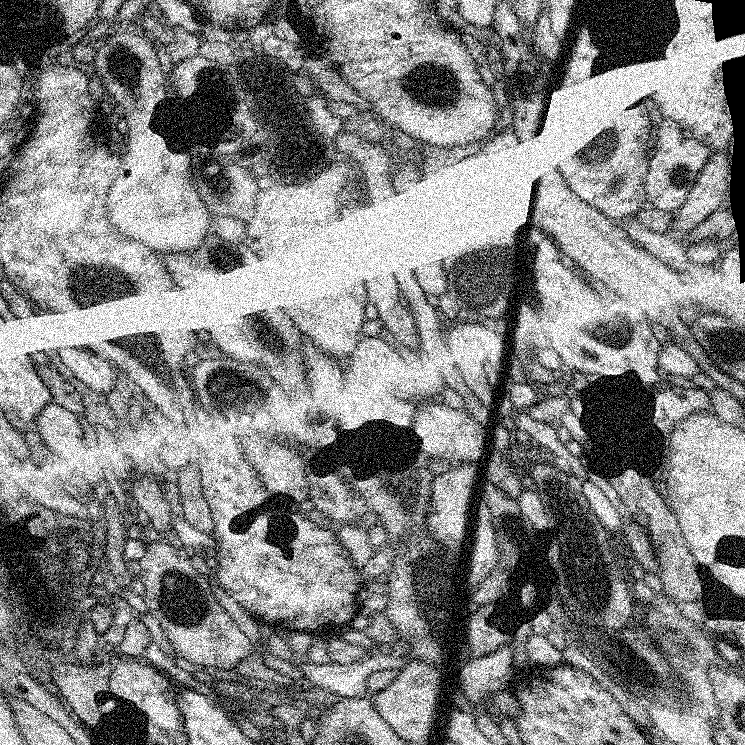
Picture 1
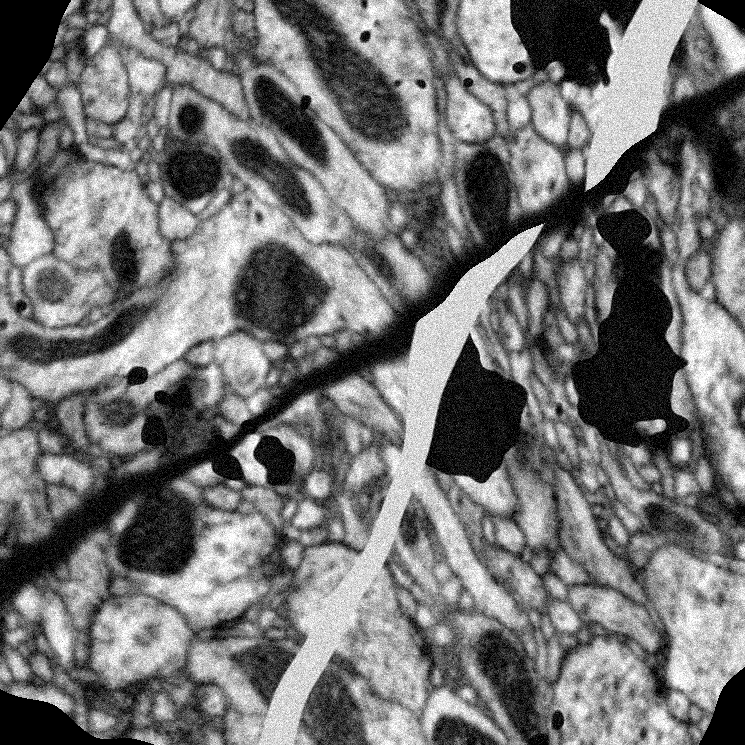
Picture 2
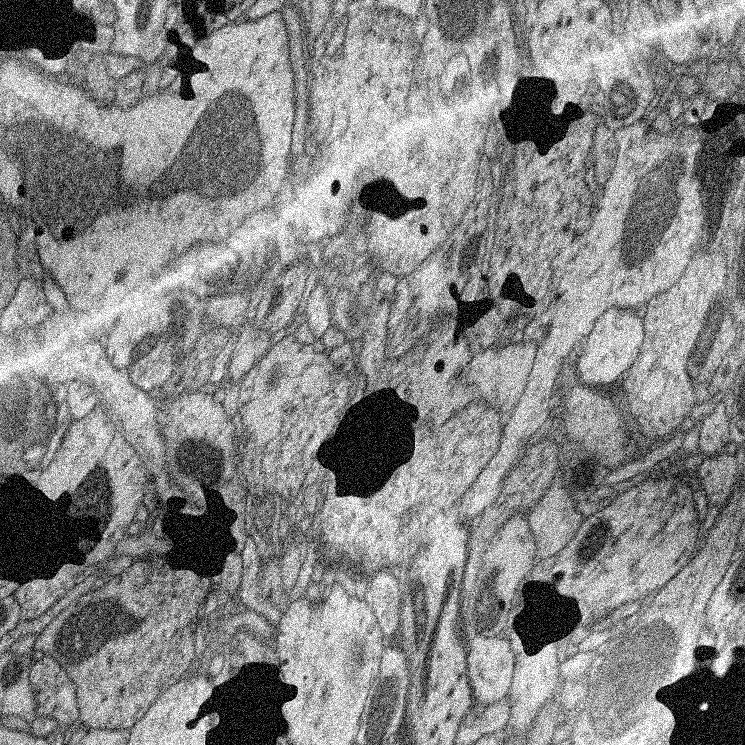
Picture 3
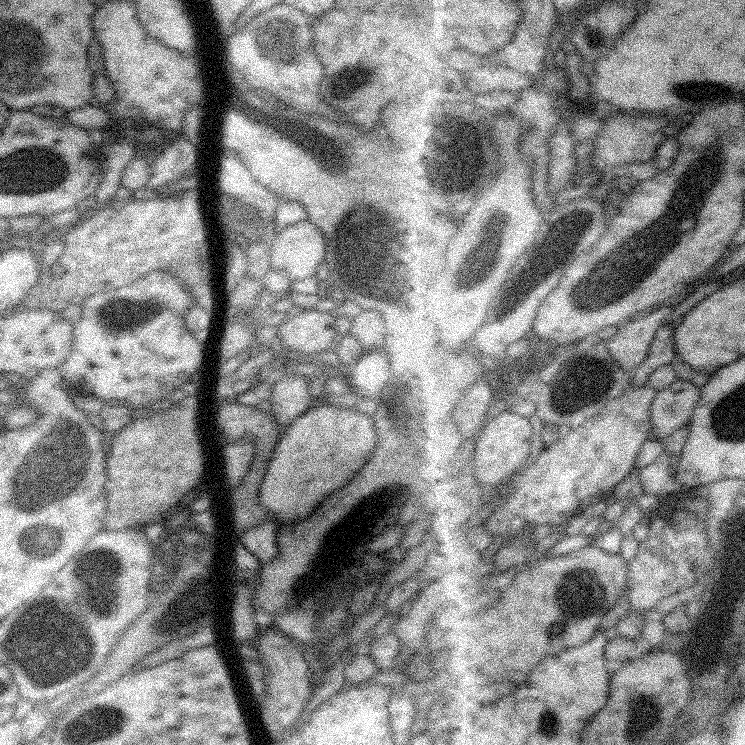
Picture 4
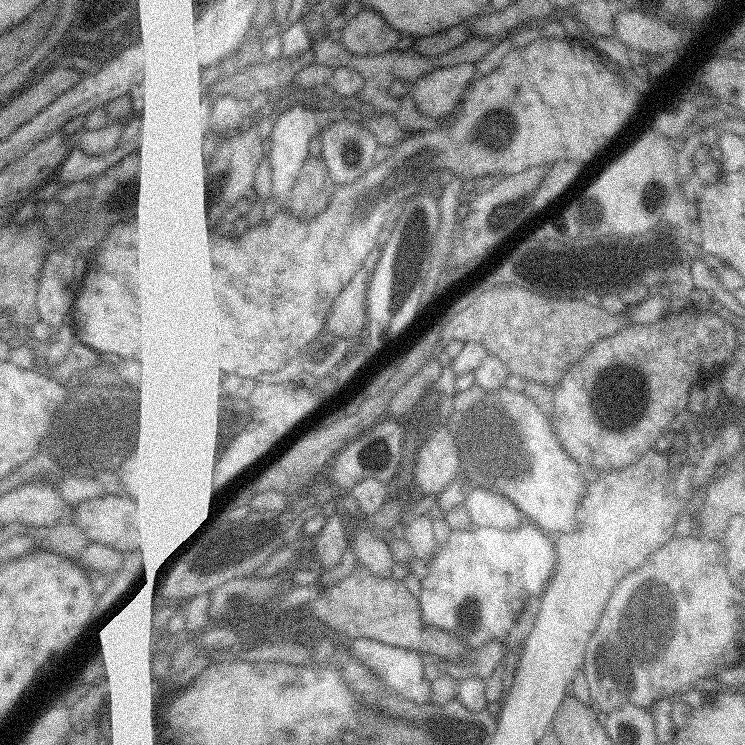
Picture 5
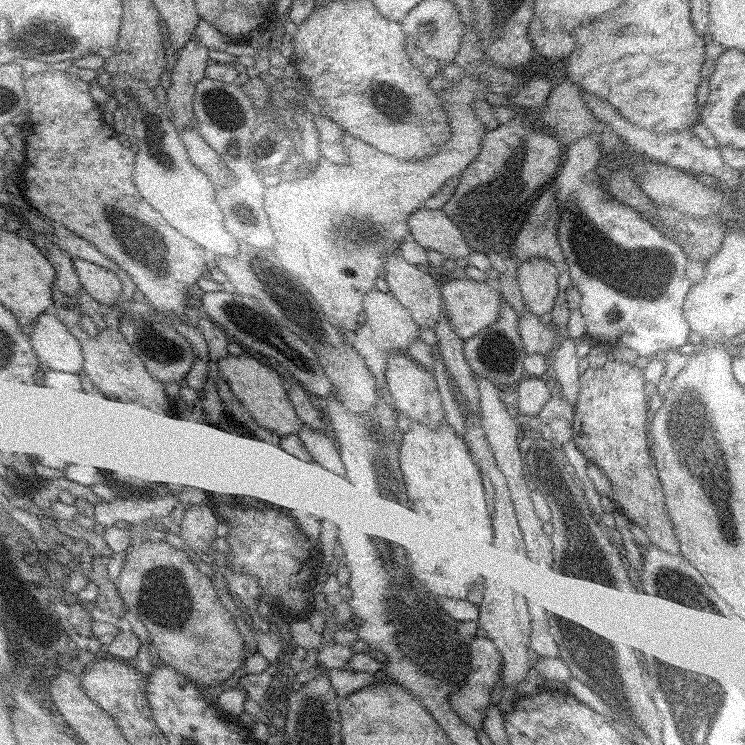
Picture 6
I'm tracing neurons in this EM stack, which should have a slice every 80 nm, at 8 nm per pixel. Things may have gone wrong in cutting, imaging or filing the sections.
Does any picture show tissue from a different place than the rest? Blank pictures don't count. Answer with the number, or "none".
3

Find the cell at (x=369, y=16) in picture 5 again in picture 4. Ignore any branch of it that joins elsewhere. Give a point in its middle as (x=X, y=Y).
(x=670, y=408)

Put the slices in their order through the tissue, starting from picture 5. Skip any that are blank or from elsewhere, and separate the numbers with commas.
5, 1, 6, 2, 4

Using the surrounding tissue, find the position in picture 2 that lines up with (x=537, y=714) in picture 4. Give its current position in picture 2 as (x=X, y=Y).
(x=729, y=416)

